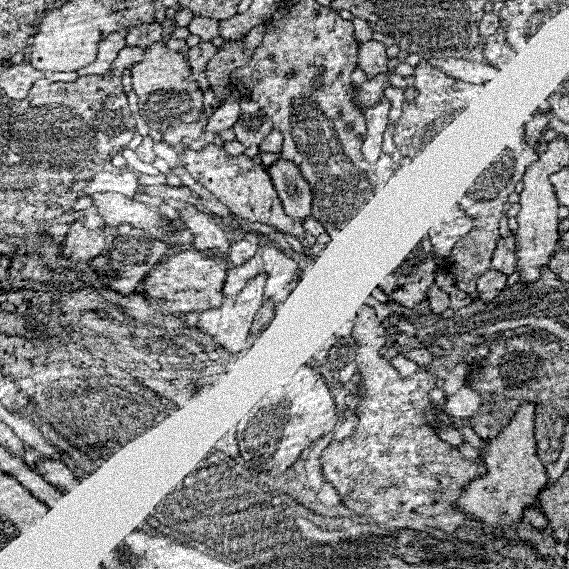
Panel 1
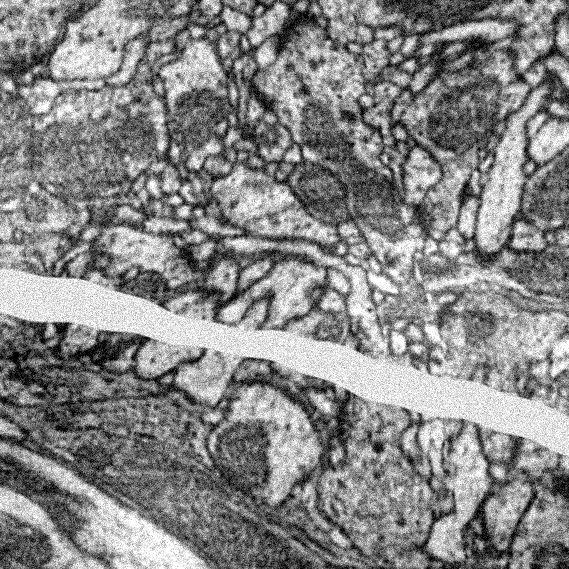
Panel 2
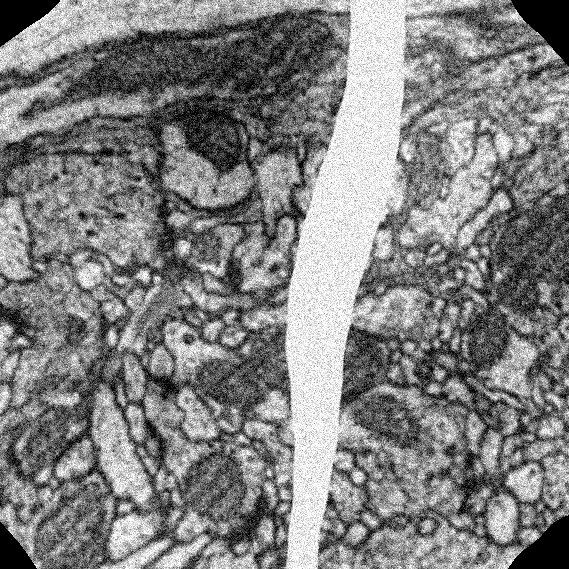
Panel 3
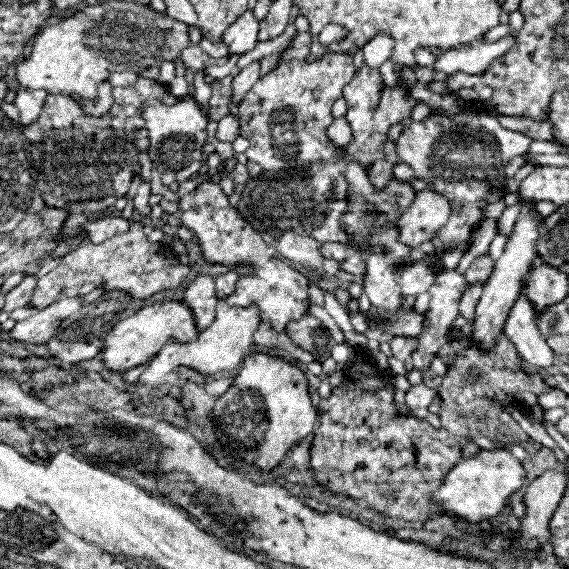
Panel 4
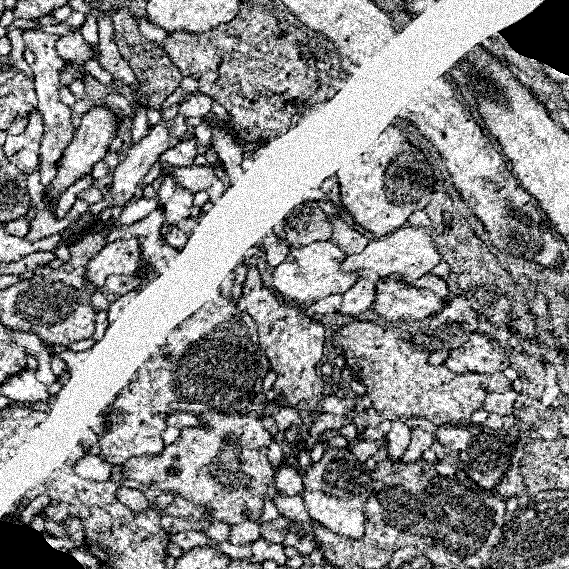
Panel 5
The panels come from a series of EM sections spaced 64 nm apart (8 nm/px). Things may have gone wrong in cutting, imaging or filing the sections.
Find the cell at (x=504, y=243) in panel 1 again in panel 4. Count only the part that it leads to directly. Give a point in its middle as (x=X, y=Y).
(x=481, y=268)

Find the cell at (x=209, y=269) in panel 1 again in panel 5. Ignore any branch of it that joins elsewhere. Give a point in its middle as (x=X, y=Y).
(x=410, y=302)

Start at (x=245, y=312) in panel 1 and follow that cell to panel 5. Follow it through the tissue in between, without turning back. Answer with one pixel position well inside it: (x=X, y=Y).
(x=405, y=251)

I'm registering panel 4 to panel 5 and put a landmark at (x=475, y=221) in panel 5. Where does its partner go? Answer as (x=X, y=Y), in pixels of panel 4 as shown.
(x=141, y=420)

